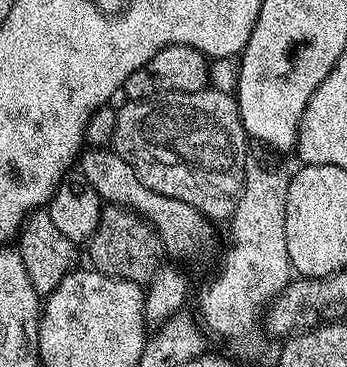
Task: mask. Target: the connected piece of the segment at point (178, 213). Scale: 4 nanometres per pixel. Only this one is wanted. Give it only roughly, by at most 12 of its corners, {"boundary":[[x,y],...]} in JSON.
{"boundary":[[108,148],[78,170],[108,206],[143,216],[169,257],[192,260],[212,240],[208,217],[150,190]]}

